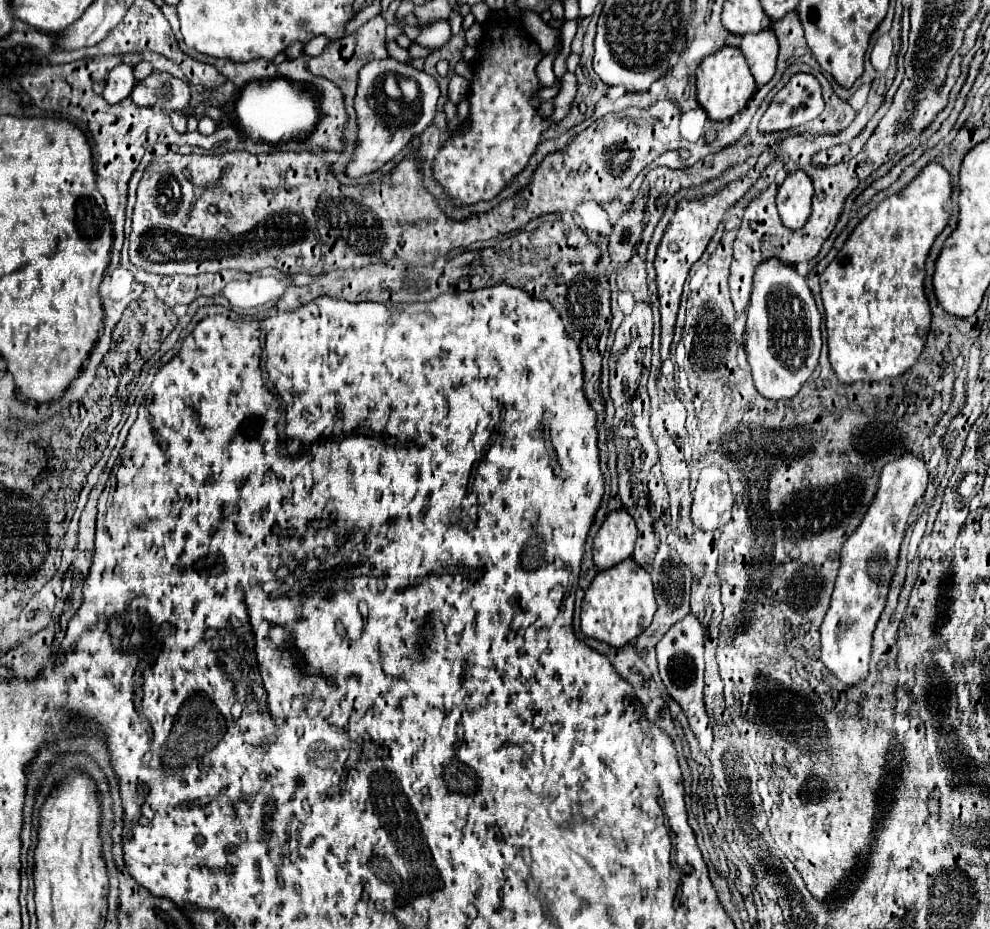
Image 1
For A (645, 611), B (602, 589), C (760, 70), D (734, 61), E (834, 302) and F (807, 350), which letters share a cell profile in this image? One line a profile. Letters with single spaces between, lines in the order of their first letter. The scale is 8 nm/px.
A B
C
D
E
F

